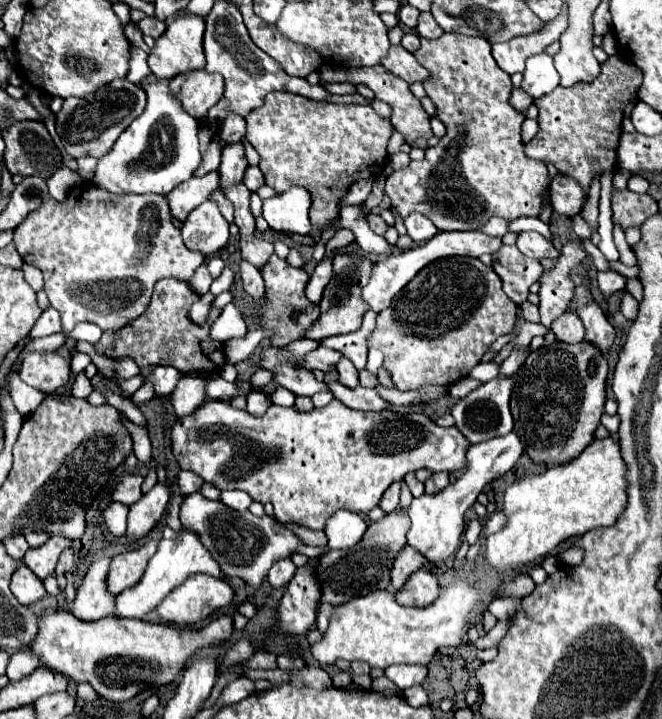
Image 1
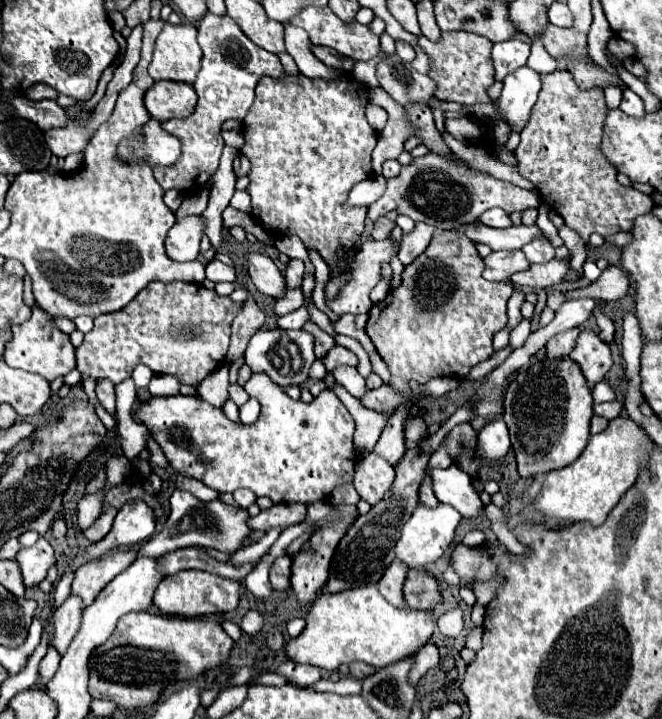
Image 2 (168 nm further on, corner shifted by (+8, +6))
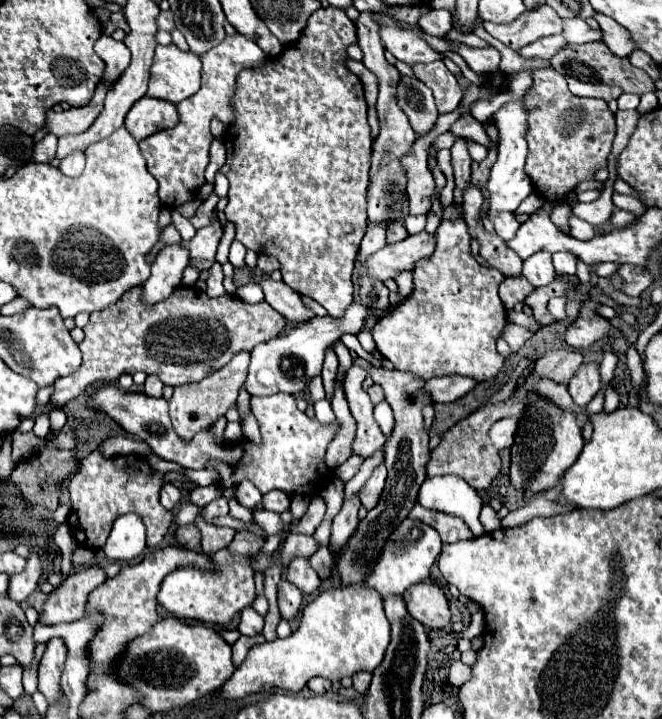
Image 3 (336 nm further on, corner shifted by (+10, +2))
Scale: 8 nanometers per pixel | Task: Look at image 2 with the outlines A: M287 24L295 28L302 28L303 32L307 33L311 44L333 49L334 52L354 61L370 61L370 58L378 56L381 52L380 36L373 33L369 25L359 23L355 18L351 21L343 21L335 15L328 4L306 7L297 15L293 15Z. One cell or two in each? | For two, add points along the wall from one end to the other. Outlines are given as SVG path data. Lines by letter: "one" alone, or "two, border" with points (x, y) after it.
A: one

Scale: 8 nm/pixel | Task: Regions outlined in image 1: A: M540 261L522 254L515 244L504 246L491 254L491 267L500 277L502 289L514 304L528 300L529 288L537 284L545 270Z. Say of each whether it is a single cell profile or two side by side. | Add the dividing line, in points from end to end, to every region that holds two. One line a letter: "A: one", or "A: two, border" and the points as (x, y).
A: one

